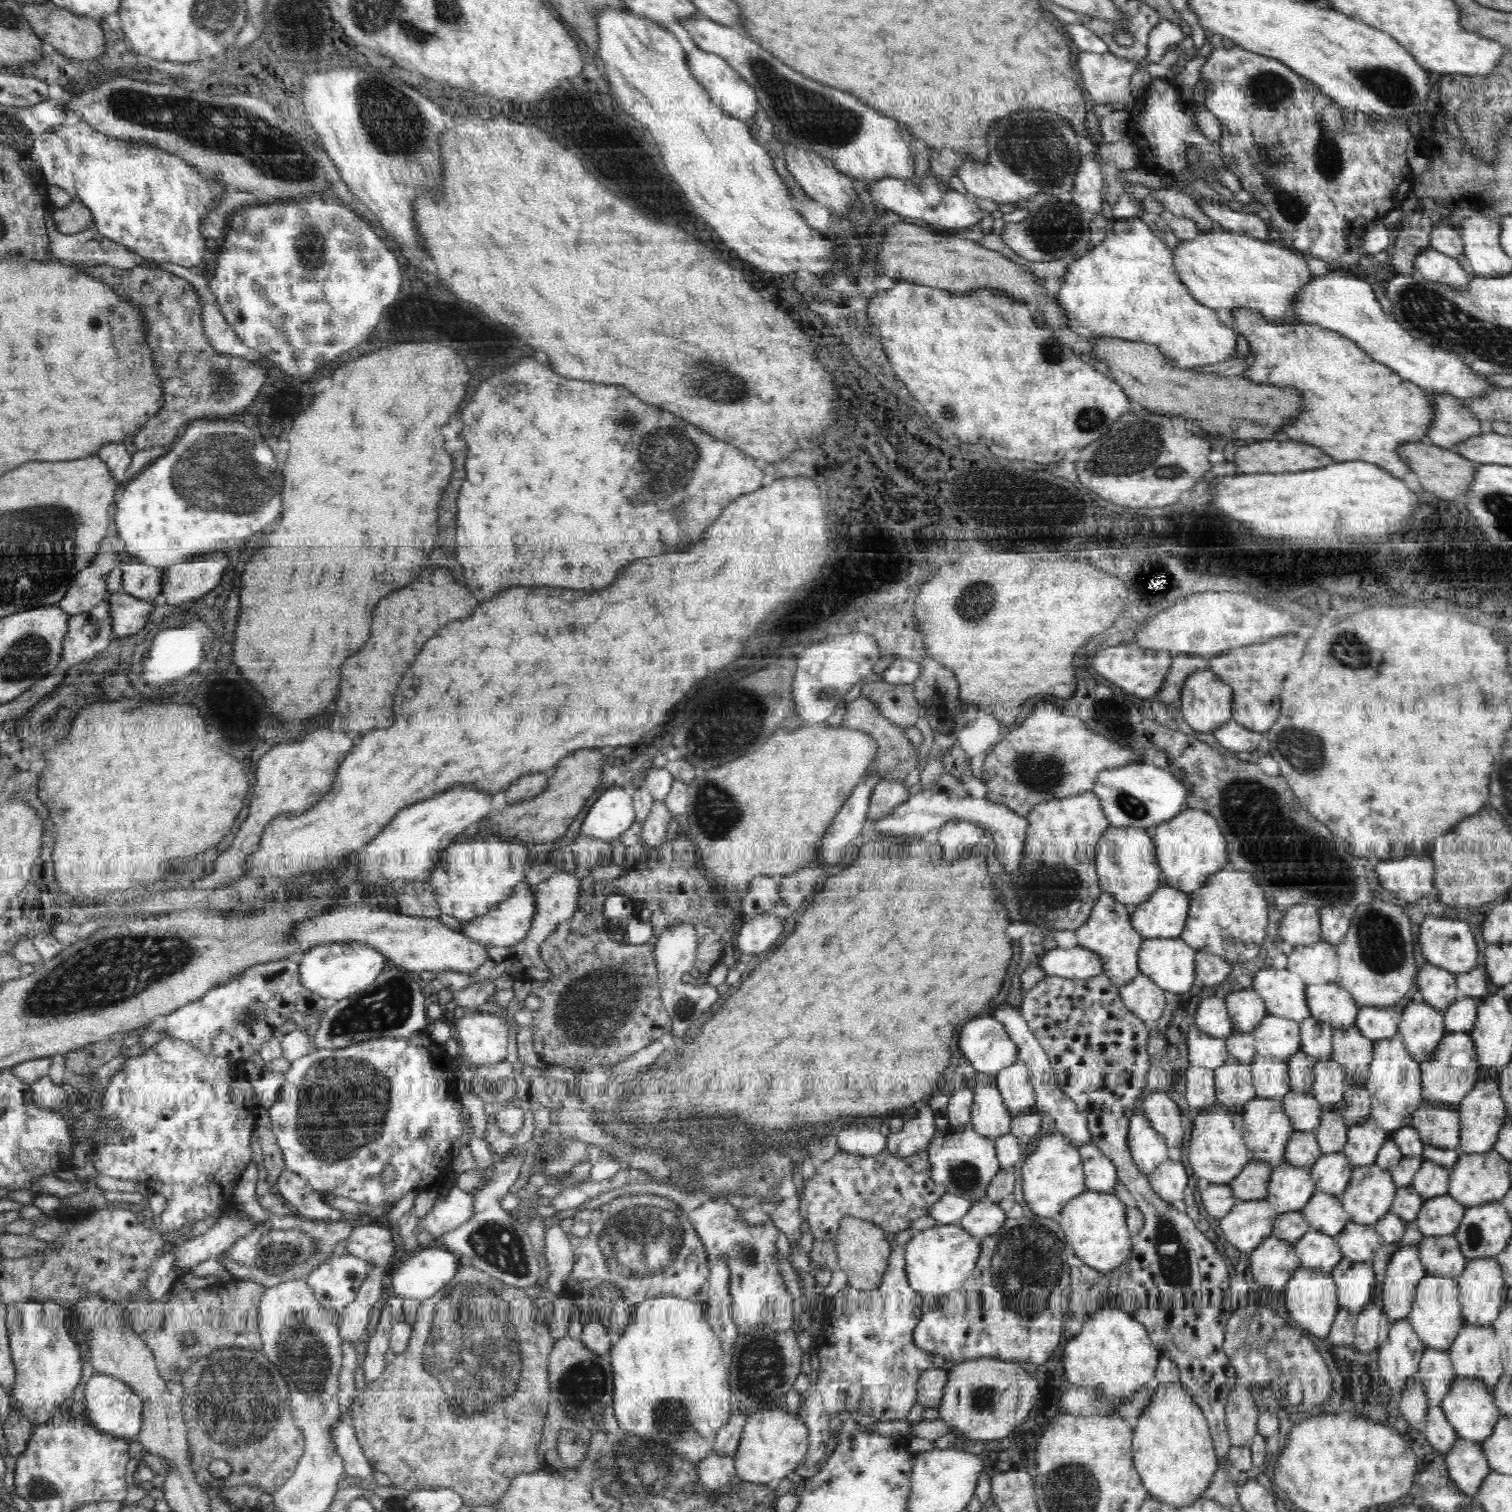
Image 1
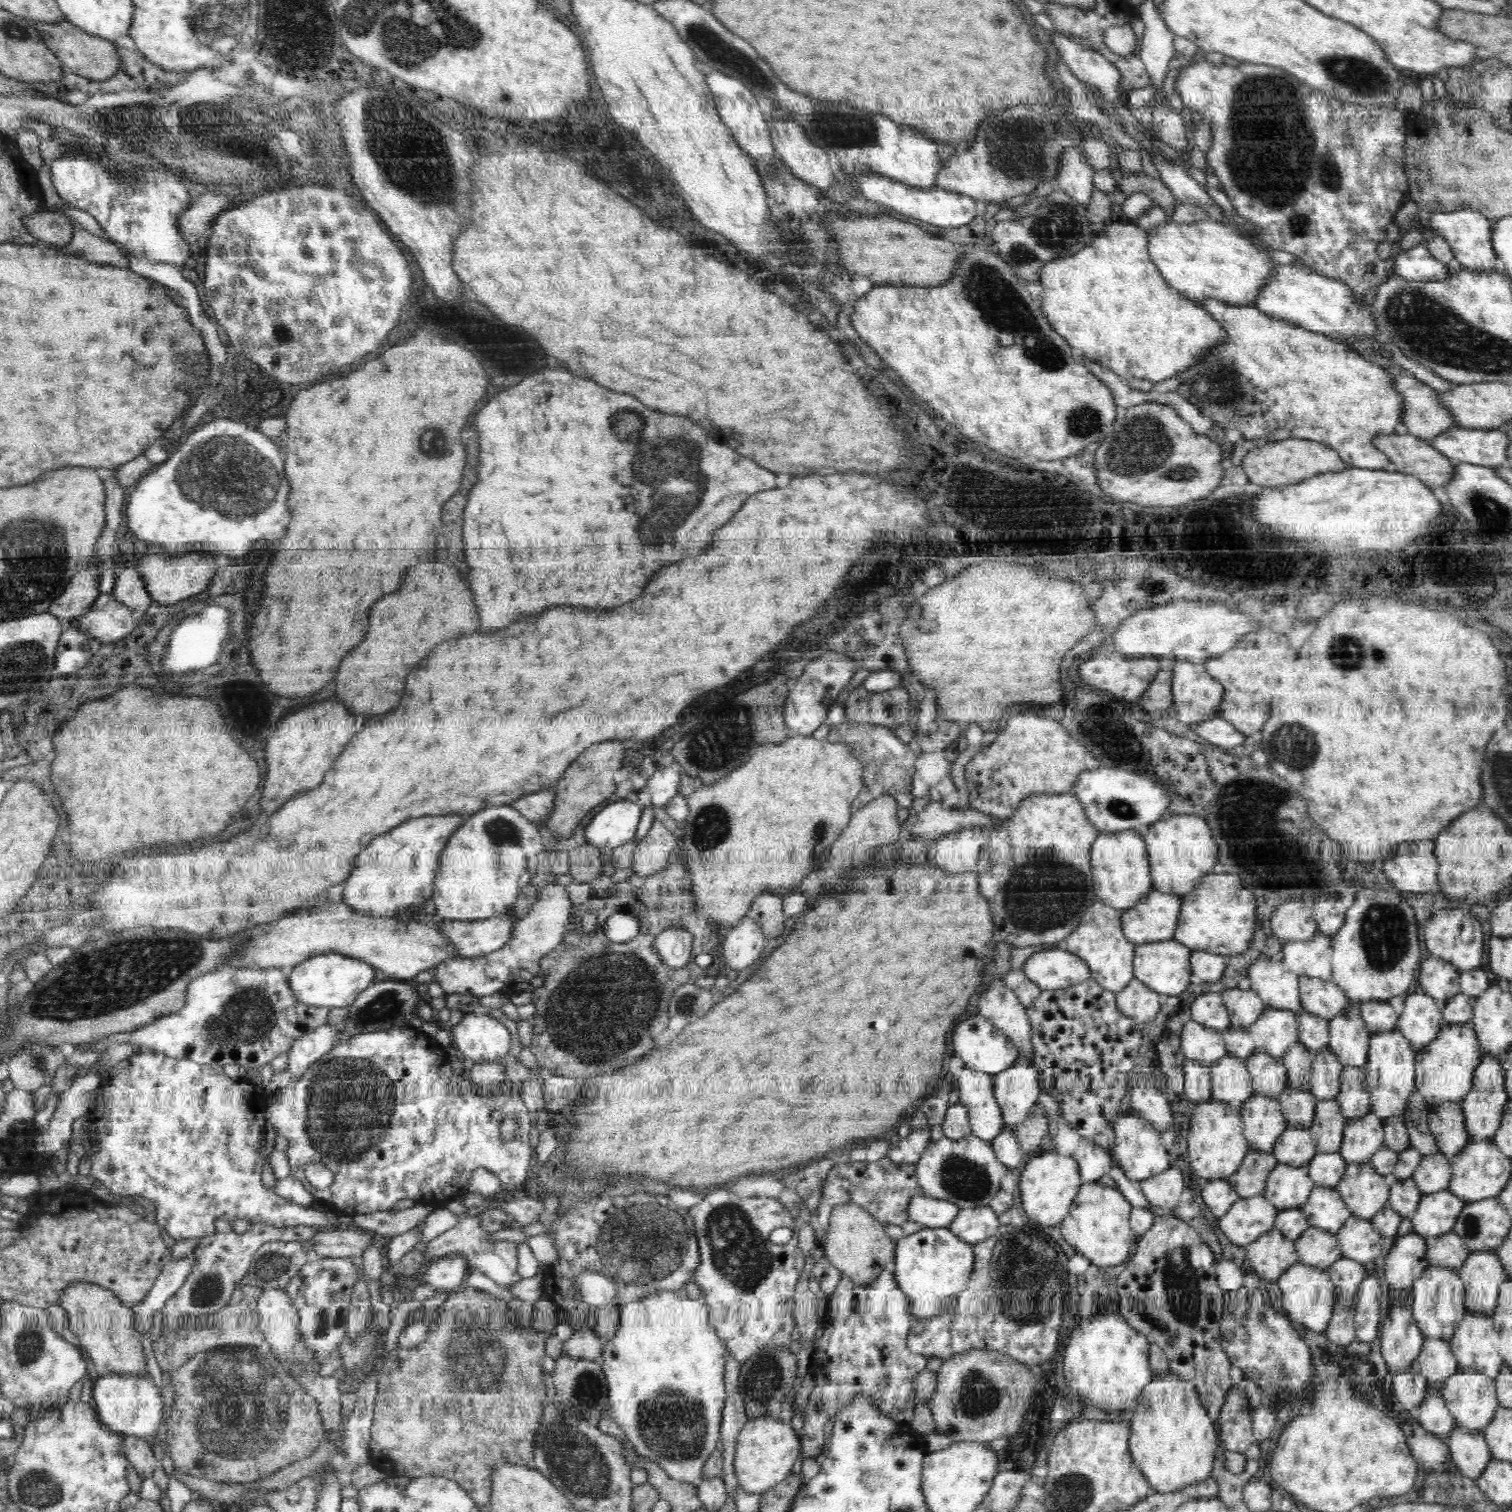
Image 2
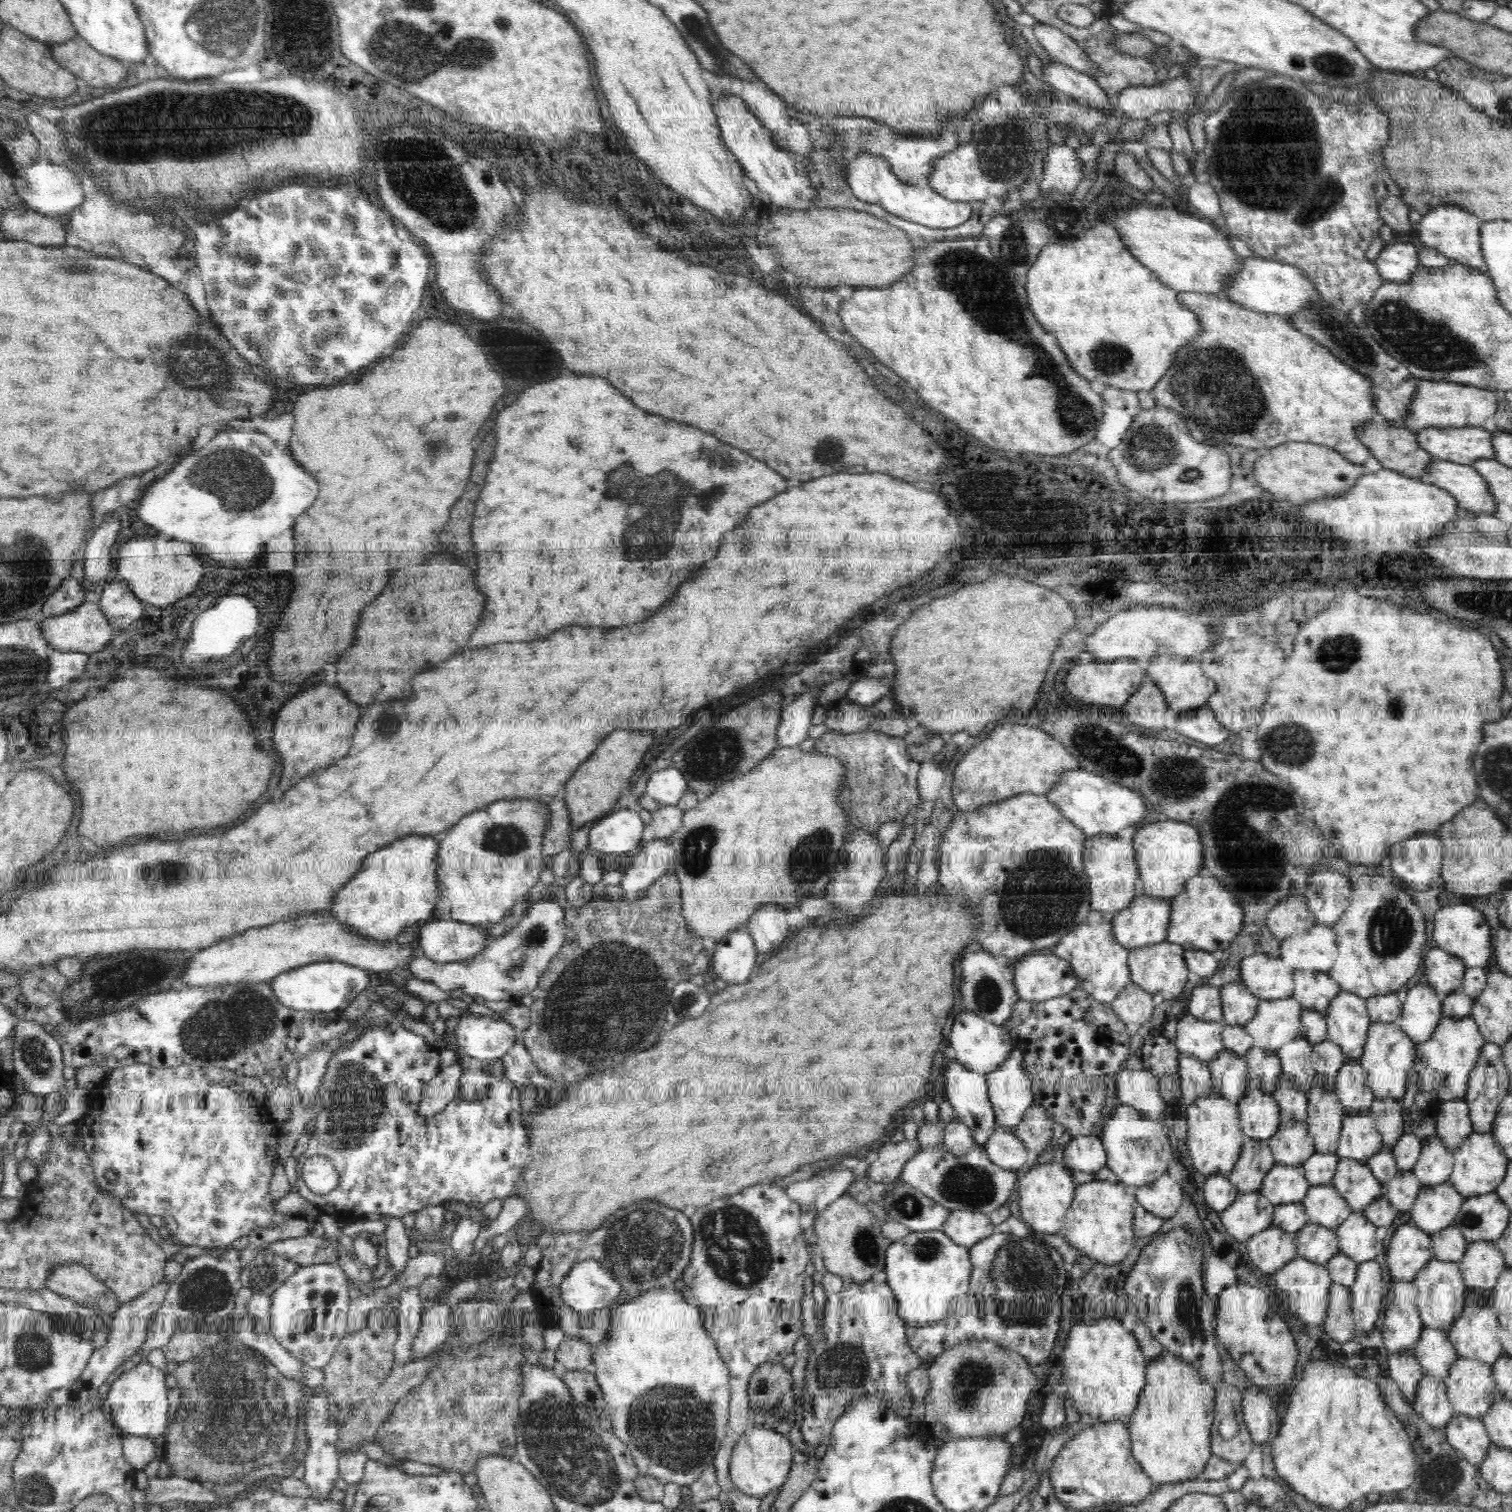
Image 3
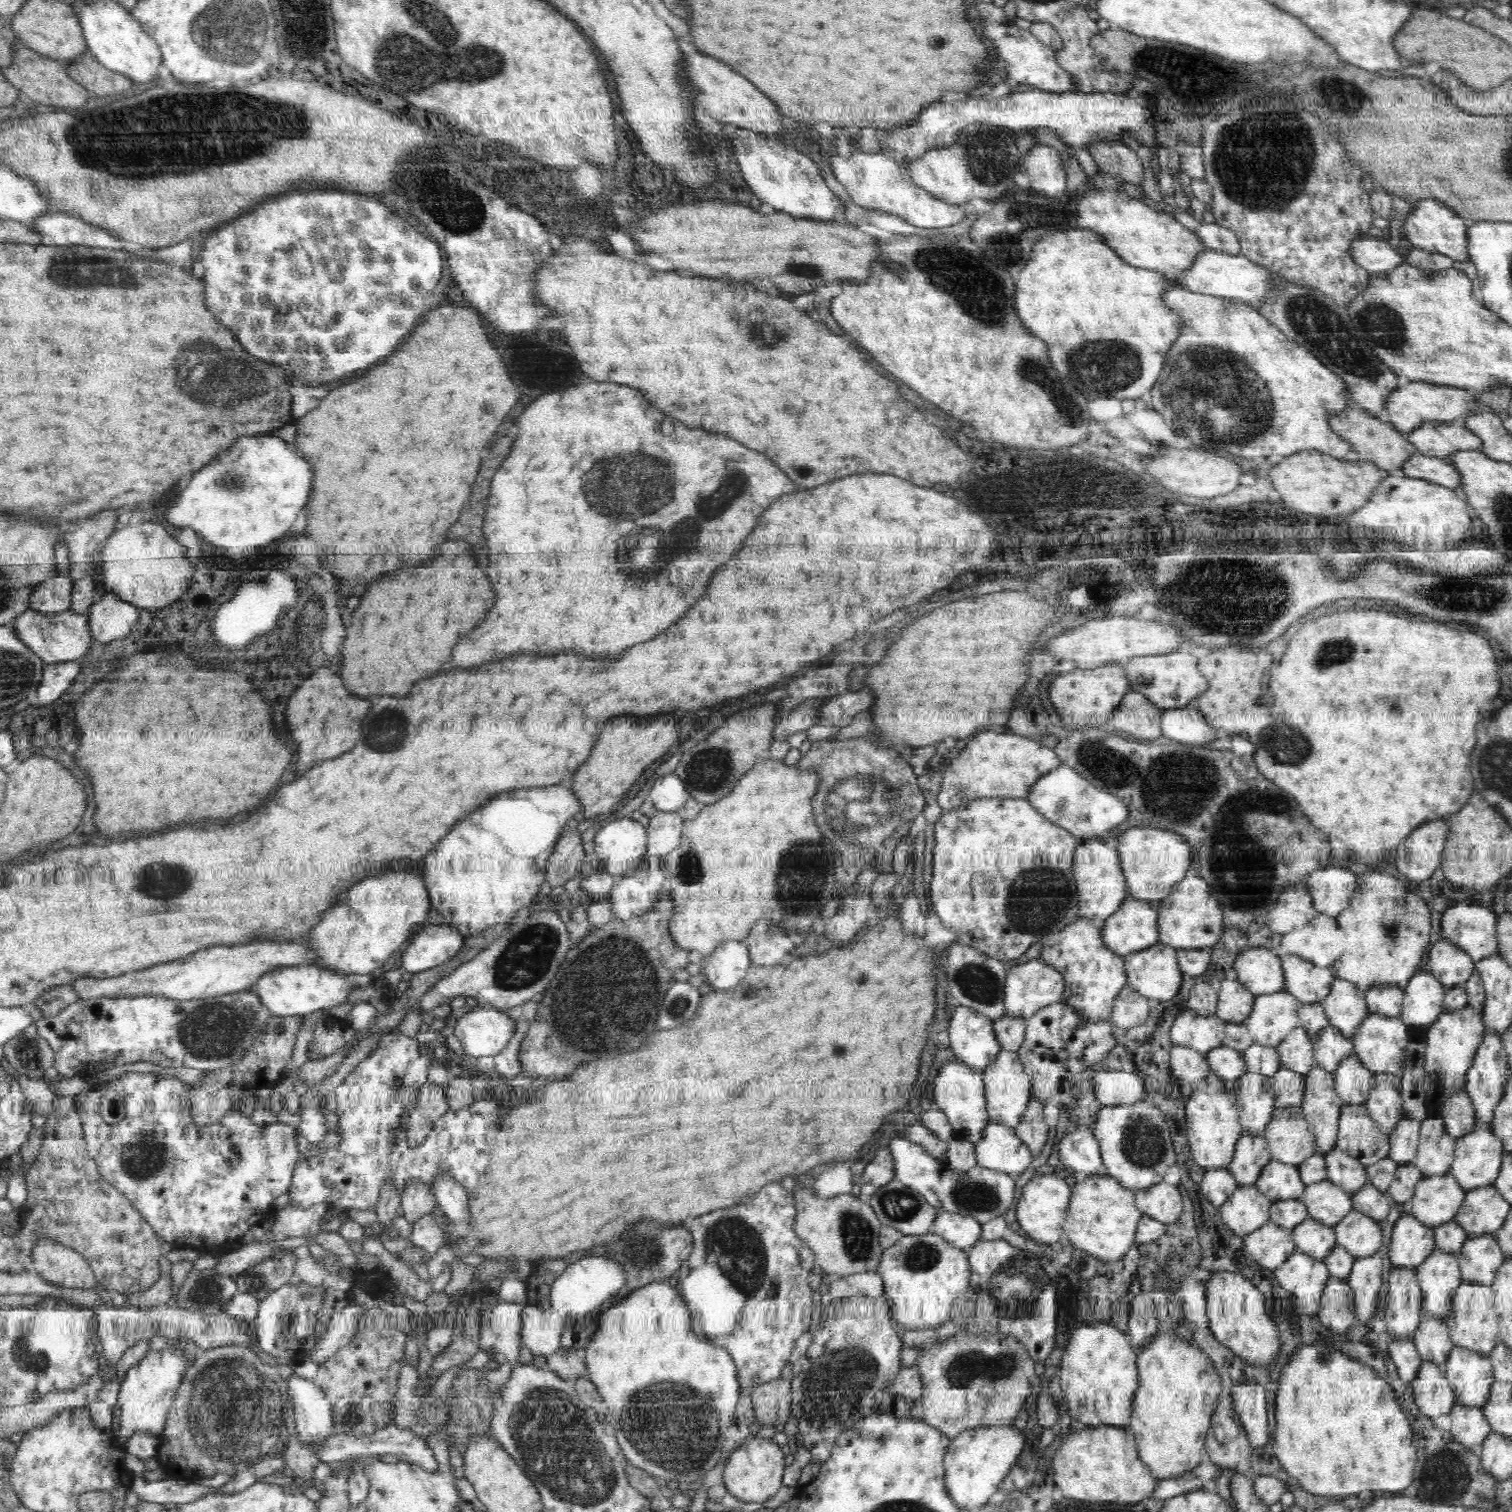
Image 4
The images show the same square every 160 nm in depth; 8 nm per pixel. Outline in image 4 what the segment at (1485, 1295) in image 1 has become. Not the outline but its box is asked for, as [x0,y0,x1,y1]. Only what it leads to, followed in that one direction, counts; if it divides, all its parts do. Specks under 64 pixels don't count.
[1454,1234,1506,1286]

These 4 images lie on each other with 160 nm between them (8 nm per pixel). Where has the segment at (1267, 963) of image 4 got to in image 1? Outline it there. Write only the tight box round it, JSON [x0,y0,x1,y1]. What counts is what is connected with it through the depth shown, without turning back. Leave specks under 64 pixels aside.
[1252,967,1311,1023]

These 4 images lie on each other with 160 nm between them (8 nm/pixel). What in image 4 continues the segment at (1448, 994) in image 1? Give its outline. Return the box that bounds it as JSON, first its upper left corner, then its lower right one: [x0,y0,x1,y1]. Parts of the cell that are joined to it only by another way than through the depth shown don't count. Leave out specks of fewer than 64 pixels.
[1429,938,1475,987]

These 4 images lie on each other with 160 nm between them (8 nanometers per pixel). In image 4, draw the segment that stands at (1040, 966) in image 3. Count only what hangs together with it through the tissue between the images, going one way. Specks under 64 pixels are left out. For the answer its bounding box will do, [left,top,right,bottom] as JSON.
[1004,959,1065,1018]

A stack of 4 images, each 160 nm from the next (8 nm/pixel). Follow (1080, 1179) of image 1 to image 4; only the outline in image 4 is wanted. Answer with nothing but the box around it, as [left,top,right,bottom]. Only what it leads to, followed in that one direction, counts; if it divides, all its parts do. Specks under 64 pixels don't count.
[1016,1173,1072,1244]

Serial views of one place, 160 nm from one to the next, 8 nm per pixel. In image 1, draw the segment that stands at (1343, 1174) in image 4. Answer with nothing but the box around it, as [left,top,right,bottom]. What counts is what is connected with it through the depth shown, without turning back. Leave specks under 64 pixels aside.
[1339,1164,1396,1226]

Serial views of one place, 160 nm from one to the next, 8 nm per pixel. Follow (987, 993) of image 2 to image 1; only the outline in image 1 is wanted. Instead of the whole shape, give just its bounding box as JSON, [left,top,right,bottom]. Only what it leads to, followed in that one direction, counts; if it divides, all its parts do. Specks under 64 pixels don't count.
[993,1003,1092,1147]

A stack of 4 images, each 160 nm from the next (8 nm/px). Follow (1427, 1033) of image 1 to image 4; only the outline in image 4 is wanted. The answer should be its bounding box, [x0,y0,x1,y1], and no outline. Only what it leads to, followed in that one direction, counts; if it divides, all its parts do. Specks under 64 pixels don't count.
[1399,972,1445,1027]

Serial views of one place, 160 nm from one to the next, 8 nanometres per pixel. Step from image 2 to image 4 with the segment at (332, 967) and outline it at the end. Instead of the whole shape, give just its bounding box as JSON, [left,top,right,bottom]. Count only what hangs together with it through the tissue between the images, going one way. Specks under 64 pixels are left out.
[248,963,354,1016]

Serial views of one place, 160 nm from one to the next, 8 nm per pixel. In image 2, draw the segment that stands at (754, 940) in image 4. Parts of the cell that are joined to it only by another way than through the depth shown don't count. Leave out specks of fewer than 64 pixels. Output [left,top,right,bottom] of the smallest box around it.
[746,892,790,941]

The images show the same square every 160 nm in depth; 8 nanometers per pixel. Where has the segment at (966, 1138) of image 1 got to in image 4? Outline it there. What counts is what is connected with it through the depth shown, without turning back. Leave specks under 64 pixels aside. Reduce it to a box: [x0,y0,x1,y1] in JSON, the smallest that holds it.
[887,1134,1016,1224]

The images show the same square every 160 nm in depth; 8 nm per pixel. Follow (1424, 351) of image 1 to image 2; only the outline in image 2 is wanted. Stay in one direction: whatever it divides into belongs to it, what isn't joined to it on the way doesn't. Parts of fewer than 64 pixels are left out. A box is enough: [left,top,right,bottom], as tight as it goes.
[1254,265,1378,342]

